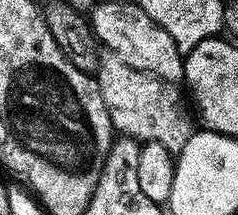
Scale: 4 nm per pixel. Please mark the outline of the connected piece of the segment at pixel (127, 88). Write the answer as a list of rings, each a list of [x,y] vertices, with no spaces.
[[[103,51],[96,79],[115,133],[139,142],[160,142],[171,154],[177,154],[196,131],[195,125],[190,125],[185,102],[178,100],[179,89],[159,76],[136,70],[116,54]]]

